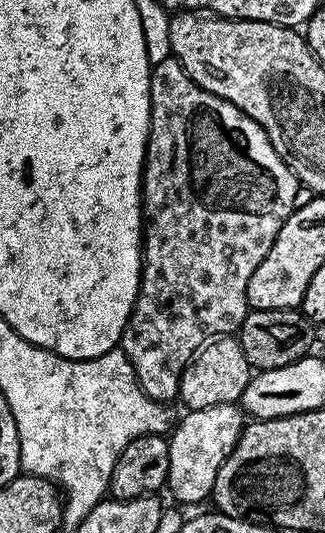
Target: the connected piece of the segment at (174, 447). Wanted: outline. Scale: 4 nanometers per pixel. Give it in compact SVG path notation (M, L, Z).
M236 404L206 406L183 414L167 437L170 466L166 488L184 504L200 504L211 497L218 470L246 427L246 416Z

